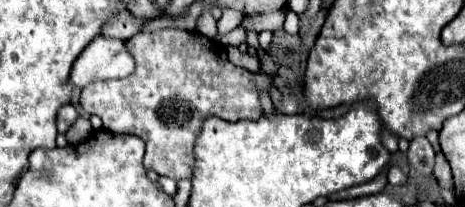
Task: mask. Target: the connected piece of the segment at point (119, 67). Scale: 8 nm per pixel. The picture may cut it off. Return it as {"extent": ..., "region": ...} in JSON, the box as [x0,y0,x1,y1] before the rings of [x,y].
{"extent":[71,35,135,87],"region":[[[97,35],[77,57],[71,73],[75,87],[85,87],[99,79],[127,77],[135,69],[135,61],[123,39]]]}

